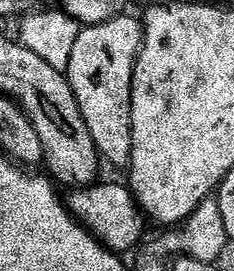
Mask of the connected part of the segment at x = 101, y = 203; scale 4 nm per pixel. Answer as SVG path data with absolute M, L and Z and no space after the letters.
M96 181L90 187L76 187L65 195L67 210L79 224L109 251L134 252L144 242L143 230L149 227L148 220L131 193L130 186L119 183Z

